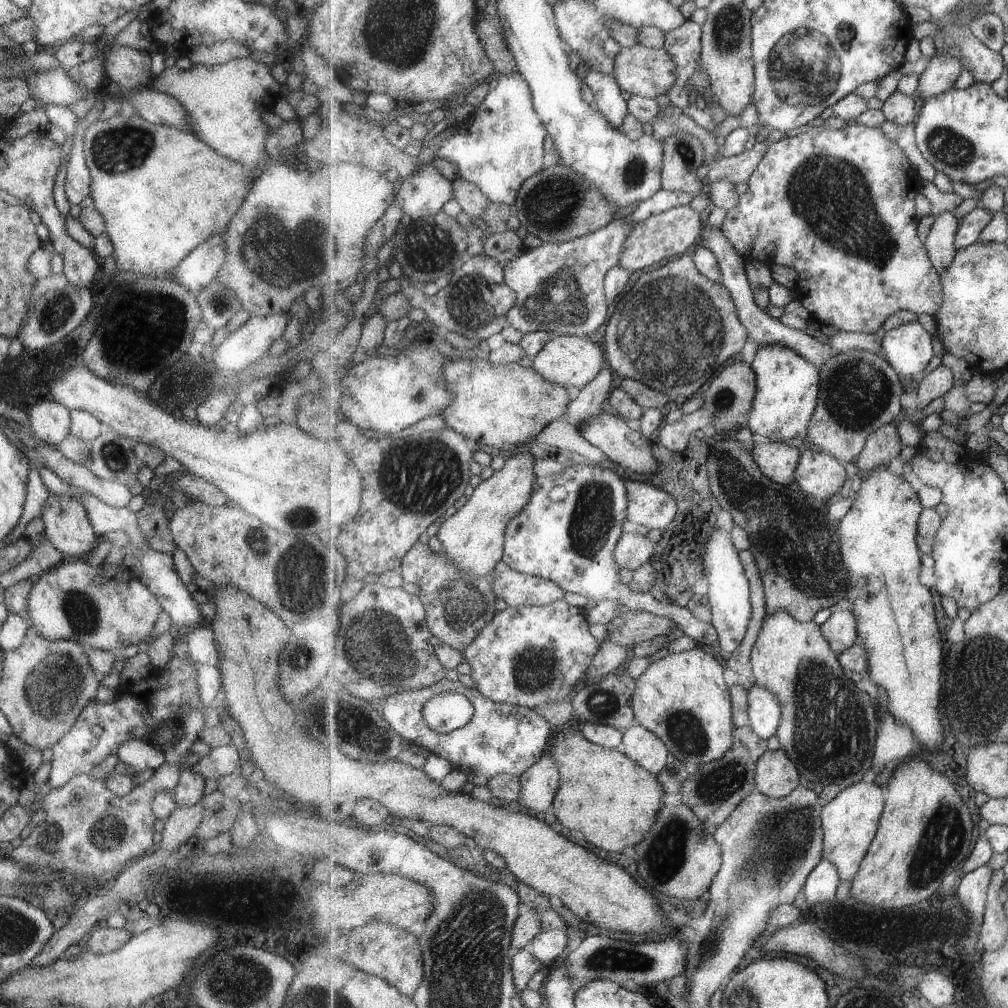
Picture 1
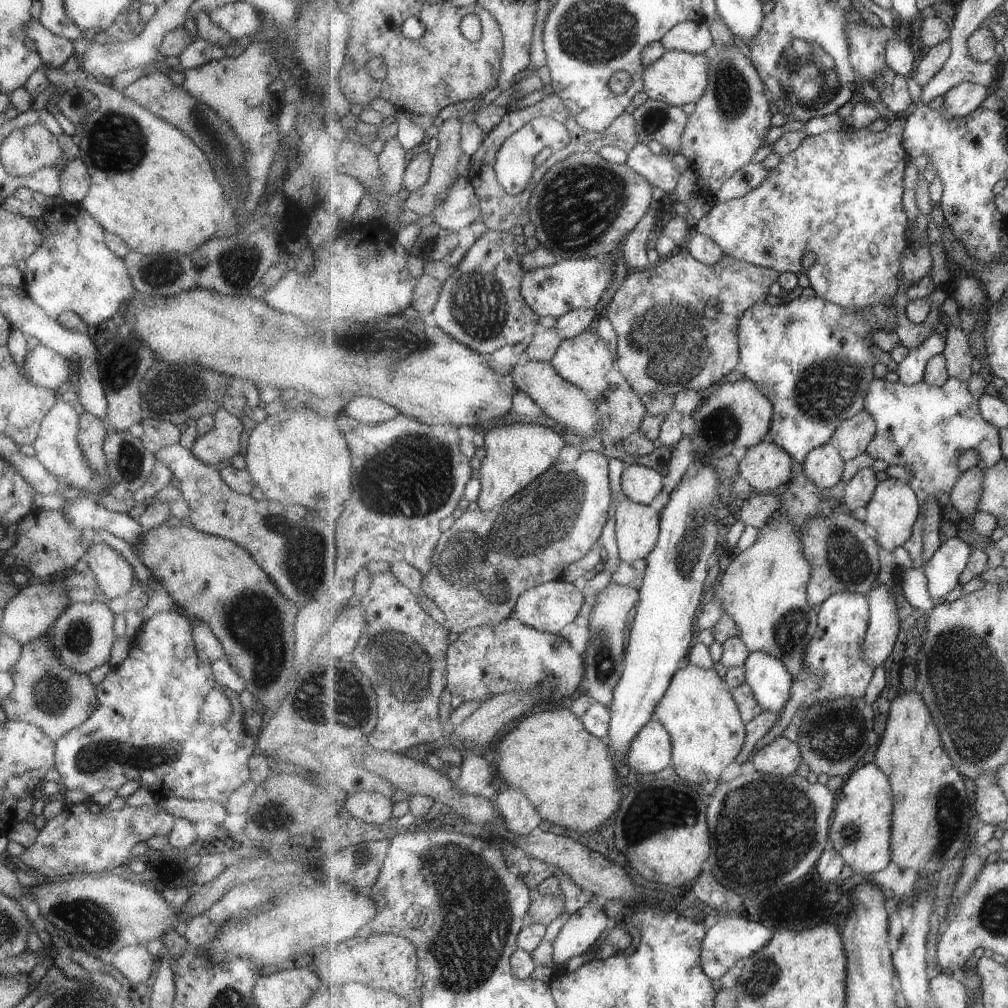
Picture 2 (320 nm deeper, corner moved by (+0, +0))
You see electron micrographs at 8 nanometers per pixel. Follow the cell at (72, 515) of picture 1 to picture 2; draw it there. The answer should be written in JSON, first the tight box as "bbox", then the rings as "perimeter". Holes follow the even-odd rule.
{"bbox":[80,539,135,600],"perimeter":[[[99,539],[89,544],[80,560],[93,573],[93,578],[106,600],[127,594],[135,583],[131,566],[117,551]]]}

